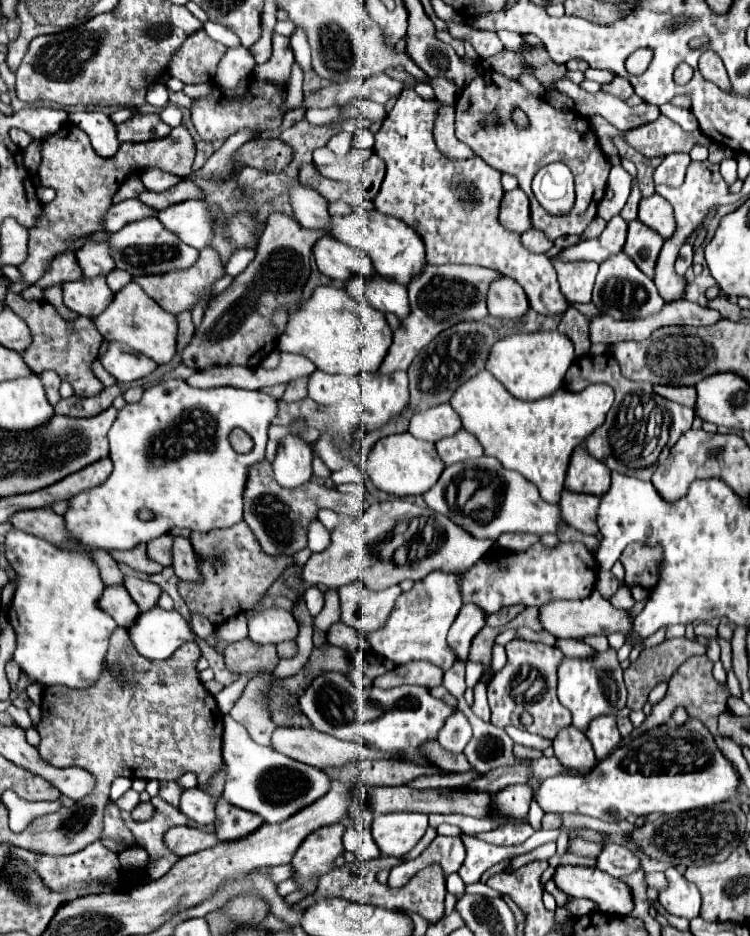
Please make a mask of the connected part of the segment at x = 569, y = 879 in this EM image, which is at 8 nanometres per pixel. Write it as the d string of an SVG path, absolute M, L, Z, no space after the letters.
M560 865L554 881L564 893L594 901L606 915L628 915L634 909L632 889L622 879L610 877L600 869Z

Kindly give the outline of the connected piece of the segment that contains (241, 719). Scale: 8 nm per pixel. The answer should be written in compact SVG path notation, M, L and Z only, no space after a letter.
M262 675L262 677L254 677L248 682L240 699L238 699L238 701L234 703L234 707L230 709L230 717L246 727L250 737L256 743L271 746L270 737L277 726L270 721L270 715L268 715L268 711L266 711L266 707L264 707L264 700L268 697L267 679L267 675Z

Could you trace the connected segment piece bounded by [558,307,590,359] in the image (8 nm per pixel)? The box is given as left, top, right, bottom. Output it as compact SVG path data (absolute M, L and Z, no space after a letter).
M570 307L564 315L562 321L558 325L558 331L568 335L570 341L576 347L576 357L584 357L590 351L590 339L588 339L588 319L582 317L582 313L578 313L574 307Z

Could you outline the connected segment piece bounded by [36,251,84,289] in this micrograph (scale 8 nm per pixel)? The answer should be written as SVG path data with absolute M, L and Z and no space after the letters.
M68 251L68 253L62 253L62 257L54 259L54 265L50 265L50 273L46 273L46 277L42 277L42 281L36 281L36 285L40 289L48 289L52 285L78 281L82 277L84 277L84 273L76 261L76 255L72 251Z

